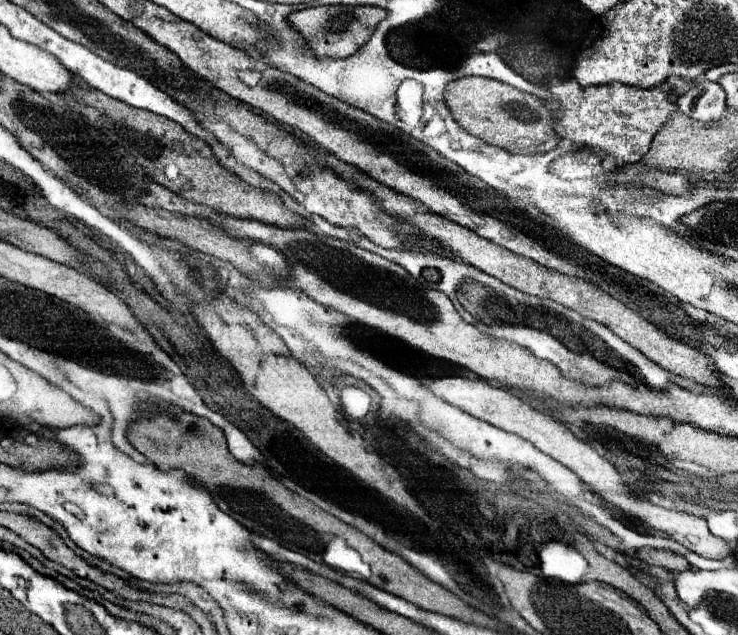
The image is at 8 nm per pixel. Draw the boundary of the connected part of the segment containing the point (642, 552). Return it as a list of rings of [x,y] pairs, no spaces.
[[[640,548],[636,550],[636,556],[640,560],[644,560],[646,564],[650,566],[662,566],[670,572],[682,572],[682,570],[688,570],[690,564],[684,556],[676,554],[676,552],[670,552],[670,550],[654,550],[654,548]]]

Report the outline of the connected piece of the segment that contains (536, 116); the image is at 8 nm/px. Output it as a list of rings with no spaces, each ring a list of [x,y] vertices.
[[[472,76],[472,78],[462,78],[460,82],[452,82],[446,90],[446,104],[450,106],[454,118],[458,120],[460,126],[464,126],[466,132],[482,138],[488,144],[506,148],[510,152],[516,154],[530,154],[530,152],[548,152],[552,148],[556,148],[558,144],[558,134],[552,130],[552,110],[546,108],[544,100],[526,92],[520,92],[508,84],[490,80],[490,78],[480,78],[480,76]]]

